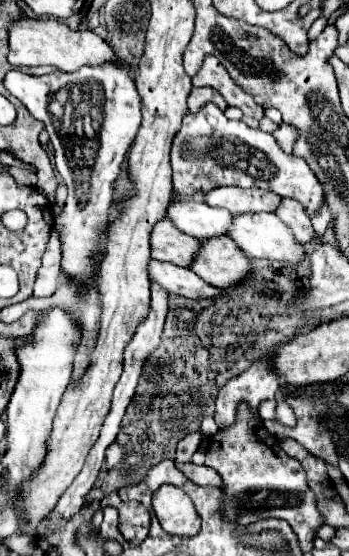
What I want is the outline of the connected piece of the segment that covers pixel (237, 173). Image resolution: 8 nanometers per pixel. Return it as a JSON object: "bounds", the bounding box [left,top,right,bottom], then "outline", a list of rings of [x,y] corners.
{"bounds":[172,103,324,215],"outline":[[[208,103],[198,113],[186,113],[182,121],[182,129],[174,137],[172,143],[172,191],[176,195],[194,195],[196,191],[210,191],[224,185],[236,185],[236,187],[258,187],[266,191],[274,191],[282,197],[300,201],[306,211],[312,215],[324,205],[324,189],[314,171],[308,167],[308,163],[302,157],[296,157],[292,153],[284,153],[280,145],[276,143],[272,133],[264,133],[260,129],[250,129],[242,121],[226,119],[226,115],[214,105]]]}

